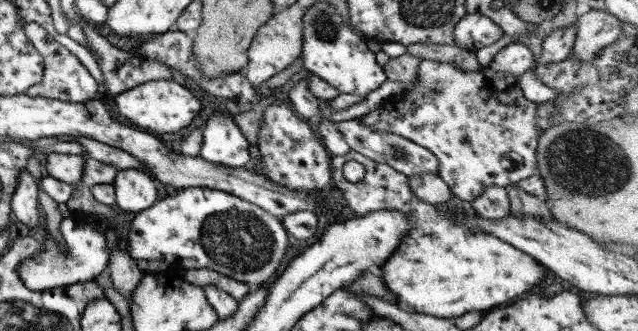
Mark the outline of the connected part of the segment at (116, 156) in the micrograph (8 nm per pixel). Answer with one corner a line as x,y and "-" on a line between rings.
75,136
74,140
81,145
81,154
91,156
91,158
99,160
100,163
113,165
115,171
121,169
139,169
139,171
147,173
153,181
157,181
155,174
147,168
147,165
139,162
137,158
129,155
125,150
99,143
99,141
89,139
88,137

